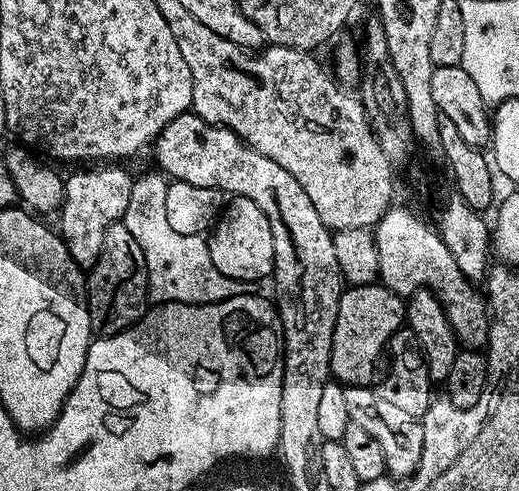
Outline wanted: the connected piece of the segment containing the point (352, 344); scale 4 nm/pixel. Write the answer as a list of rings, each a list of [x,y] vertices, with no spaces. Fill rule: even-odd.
[[[376,282],[350,286],[342,290],[337,320],[331,341],[329,369],[332,378],[350,387],[368,387],[374,381],[377,358],[382,358],[393,334],[402,330],[407,319],[407,303],[402,296]]]

